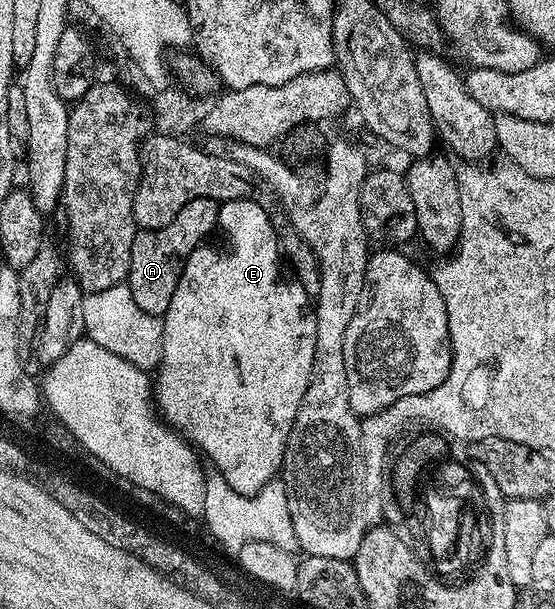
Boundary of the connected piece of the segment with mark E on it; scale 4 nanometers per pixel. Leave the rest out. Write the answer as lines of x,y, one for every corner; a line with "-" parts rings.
236,200
236,201
226,201
221,203
220,206
220,222
218,225
219,231
222,233
224,231
224,236
228,239
228,252
219,252
216,248
208,248
209,246
201,246
196,248
191,254
190,258
186,262
186,266
182,270
182,278
178,282
178,286
174,290
174,298
172,299
172,304
167,311
167,327
164,329
164,337
162,338
162,358
160,359
160,367
158,369
158,375
154,380
154,404
158,409
165,424
176,429
185,440
191,442
205,457
206,455
212,459
212,464
217,468
215,470
218,476
226,481
230,487
238,492
240,495
253,496
260,492
264,486
266,486
270,481
277,479
278,473
284,467
284,451
288,445
288,435
290,430
294,426
294,418
298,414
298,406
302,406
302,398
306,394
306,386
310,382
310,374
312,373
312,367
314,366
314,342
316,341
316,314
313,305
310,303
310,298
306,294
306,290
302,285
295,282
289,282
280,280
280,260
282,264
282,253
278,247
278,241
276,238
276,231
274,226
270,222
268,217
268,209
262,203
256,200

